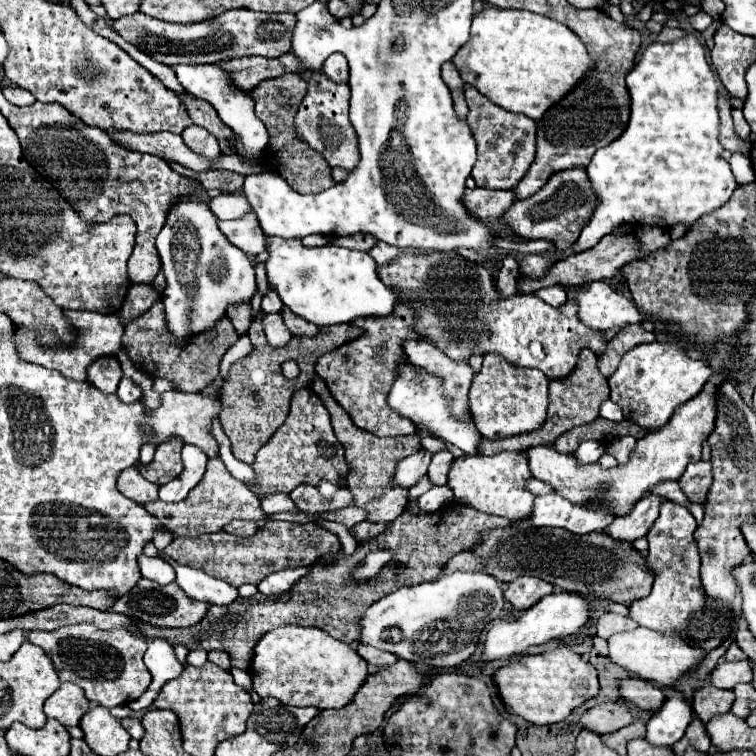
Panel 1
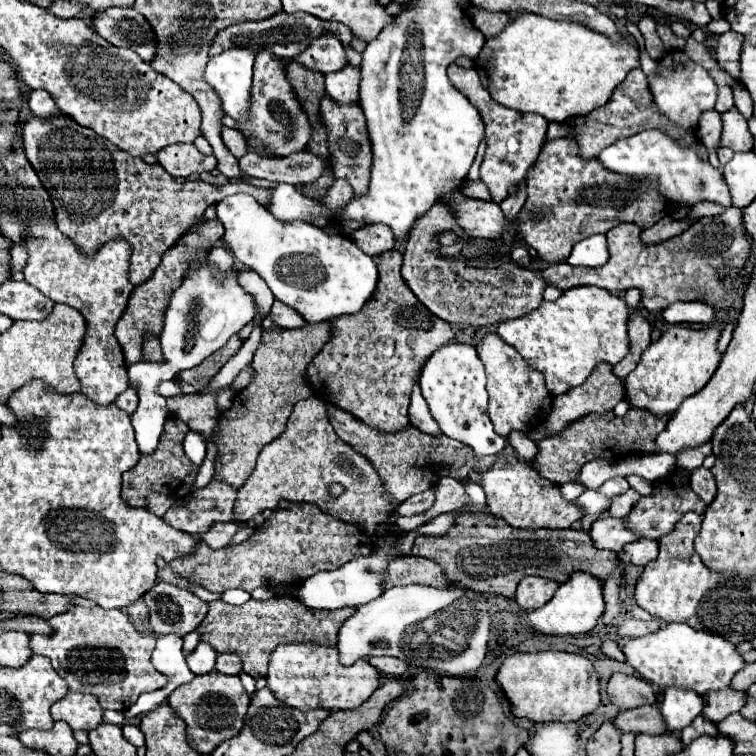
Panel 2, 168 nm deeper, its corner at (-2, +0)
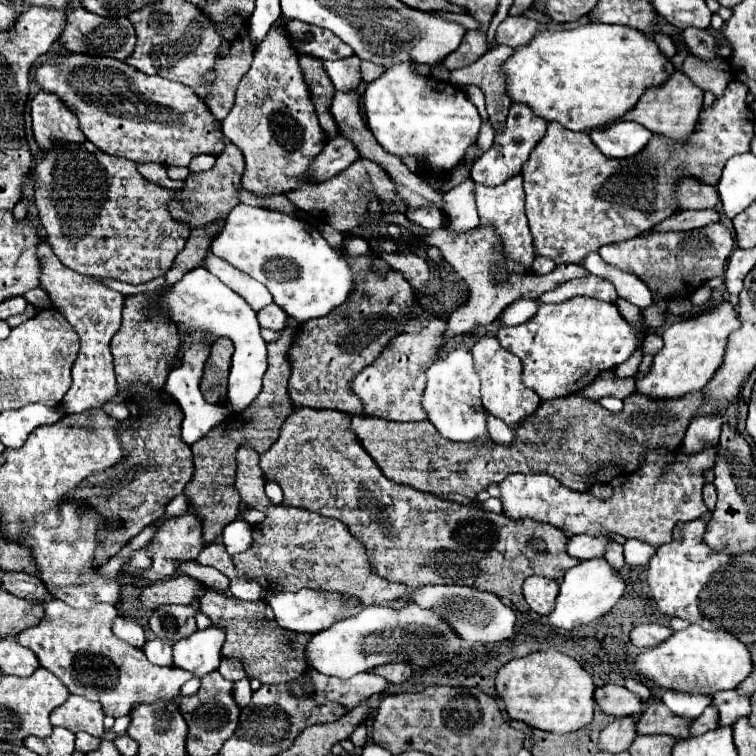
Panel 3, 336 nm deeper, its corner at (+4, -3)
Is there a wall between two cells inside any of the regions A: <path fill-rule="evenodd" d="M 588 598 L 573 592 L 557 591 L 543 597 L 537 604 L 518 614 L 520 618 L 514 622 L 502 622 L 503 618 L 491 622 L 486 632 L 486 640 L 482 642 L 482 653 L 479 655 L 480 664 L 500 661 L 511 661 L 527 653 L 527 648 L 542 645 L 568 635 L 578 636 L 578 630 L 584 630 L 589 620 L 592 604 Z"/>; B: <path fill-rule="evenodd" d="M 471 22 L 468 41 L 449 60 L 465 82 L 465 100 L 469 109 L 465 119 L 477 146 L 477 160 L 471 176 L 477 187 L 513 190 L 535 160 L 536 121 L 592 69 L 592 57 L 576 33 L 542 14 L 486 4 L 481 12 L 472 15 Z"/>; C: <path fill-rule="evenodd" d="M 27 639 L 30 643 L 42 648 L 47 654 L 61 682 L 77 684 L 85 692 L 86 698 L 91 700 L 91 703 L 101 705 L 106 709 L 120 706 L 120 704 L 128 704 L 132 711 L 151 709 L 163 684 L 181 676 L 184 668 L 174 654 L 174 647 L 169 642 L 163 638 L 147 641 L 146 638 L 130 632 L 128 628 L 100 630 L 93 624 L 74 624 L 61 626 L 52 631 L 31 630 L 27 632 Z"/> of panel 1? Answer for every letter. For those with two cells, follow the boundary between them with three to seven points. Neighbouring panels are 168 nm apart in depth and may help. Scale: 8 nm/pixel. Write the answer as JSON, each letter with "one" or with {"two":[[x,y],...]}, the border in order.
{"A":"one","B":{"two":[[465,84],[473,85],[491,101],[505,109],[524,113],[535,121]]},"C":{"two":[[147,641],[142,660],[150,674],[151,680],[137,698],[127,703]]}}

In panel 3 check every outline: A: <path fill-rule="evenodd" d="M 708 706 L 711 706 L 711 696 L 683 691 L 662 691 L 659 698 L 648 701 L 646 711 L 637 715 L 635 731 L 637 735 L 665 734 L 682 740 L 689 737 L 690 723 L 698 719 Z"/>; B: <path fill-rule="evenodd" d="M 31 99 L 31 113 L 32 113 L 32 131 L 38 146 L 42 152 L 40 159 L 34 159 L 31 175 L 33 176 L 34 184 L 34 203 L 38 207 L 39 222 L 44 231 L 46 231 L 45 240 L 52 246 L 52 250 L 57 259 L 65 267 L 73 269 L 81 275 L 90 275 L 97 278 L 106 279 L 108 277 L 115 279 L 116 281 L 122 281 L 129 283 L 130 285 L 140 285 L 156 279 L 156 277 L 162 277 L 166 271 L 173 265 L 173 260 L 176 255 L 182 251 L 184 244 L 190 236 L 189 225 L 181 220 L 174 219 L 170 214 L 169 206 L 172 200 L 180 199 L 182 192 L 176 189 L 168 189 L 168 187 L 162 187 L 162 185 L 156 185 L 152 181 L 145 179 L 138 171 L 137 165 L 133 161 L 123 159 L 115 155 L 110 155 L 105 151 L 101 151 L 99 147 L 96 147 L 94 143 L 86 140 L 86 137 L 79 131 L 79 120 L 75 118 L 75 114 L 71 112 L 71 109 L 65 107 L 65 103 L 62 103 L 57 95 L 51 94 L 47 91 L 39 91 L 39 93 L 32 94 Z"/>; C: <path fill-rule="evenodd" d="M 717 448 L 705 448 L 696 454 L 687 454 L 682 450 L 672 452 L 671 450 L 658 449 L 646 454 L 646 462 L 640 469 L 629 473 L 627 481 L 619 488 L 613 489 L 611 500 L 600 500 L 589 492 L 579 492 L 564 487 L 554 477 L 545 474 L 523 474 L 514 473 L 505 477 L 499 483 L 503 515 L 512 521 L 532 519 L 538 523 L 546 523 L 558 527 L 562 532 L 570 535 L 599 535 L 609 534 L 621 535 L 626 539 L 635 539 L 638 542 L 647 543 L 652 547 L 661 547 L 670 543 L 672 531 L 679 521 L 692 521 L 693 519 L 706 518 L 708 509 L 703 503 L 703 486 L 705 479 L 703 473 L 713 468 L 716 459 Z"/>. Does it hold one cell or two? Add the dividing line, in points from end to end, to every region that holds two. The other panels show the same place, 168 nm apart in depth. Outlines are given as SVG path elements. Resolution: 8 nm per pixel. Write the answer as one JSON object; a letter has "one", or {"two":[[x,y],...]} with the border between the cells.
{"A":{"two":[[659,698],[674,714],[691,721]]},"B":{"two":[[85,140],[80,142],[55,141],[43,150]]},"C":"one"}

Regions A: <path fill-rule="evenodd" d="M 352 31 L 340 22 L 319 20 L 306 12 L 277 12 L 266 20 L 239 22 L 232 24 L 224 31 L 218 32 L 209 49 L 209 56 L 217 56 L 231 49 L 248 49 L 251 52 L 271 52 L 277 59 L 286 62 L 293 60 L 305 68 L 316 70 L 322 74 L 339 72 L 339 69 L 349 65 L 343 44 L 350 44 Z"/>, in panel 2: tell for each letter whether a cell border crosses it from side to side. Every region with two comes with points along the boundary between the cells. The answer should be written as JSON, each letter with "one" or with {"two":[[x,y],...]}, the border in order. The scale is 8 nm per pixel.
{"A":{"two":[[342,44],[330,33],[319,35],[291,59]]}}

